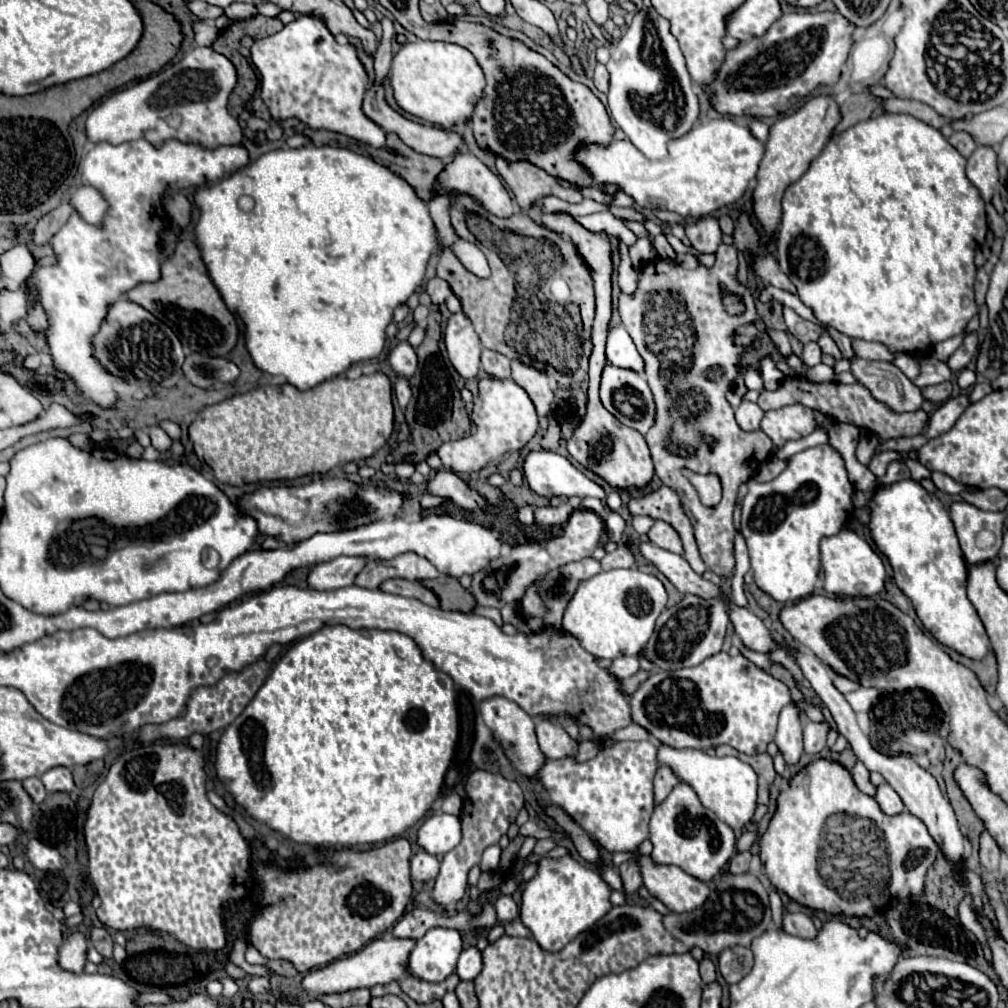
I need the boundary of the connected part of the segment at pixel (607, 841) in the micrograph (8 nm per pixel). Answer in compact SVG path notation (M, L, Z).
M617 742L611 748L601 748L601 752L589 762L575 762L575 758L563 760L547 760L543 770L539 772L539 782L545 788L549 802L561 806L567 814L571 814L595 840L609 852L633 852L647 836L649 836L649 818L653 812L653 776L657 772L655 762L657 746L655 742Z

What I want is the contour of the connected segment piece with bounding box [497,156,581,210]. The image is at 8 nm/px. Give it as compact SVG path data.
M497 156L497 172L511 186L521 210L529 210L531 202L539 200L545 194L559 196L559 198L563 198L563 200L567 200L571 204L581 202L581 196L579 196L577 190L559 186L553 176L549 176L545 170L537 168L529 160L509 162L509 160Z

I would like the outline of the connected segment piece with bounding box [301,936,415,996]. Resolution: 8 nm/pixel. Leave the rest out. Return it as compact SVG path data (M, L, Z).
M383 936L373 942L369 942L365 948L359 952L339 958L323 968L309 970L301 982L303 990L311 994L337 994L337 992L349 992L357 988L373 988L375 984L389 984L391 980L399 980L401 976L407 974L407 958L409 952L413 950L415 940L409 938L395 938L395 936Z

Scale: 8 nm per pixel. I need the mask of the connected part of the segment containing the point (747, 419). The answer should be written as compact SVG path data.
M741 402L741 406L735 410L735 418L737 418L741 430L747 430L747 432L759 430L763 414L765 412L757 404L753 404L753 402Z

